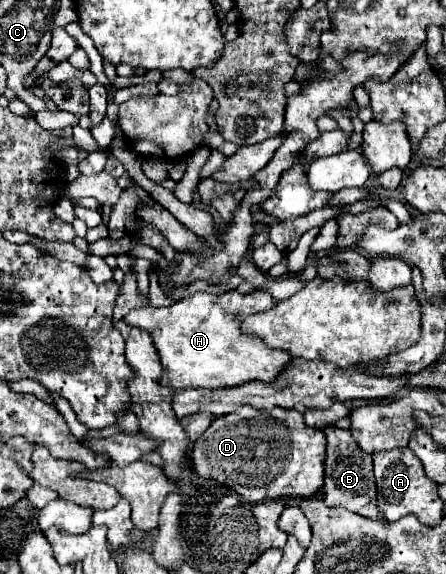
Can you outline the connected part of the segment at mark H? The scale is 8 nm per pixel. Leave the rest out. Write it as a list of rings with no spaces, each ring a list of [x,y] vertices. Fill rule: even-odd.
[[[234,290],[220,296],[198,292],[174,302],[172,306],[134,308],[124,316],[124,322],[150,332],[164,368],[160,378],[162,386],[170,386],[172,390],[226,388],[252,380],[270,382],[290,360],[288,352],[268,348],[257,336],[240,332],[244,316],[264,312],[270,306],[274,306],[274,300],[264,290],[256,290],[254,294],[240,294]]]

